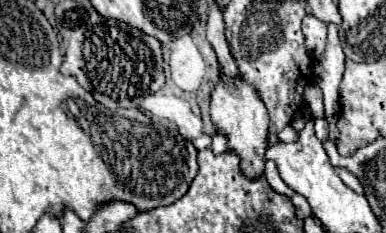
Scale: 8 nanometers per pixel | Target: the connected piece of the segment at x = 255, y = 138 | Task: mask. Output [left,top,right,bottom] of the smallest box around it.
[210,77,268,179]

